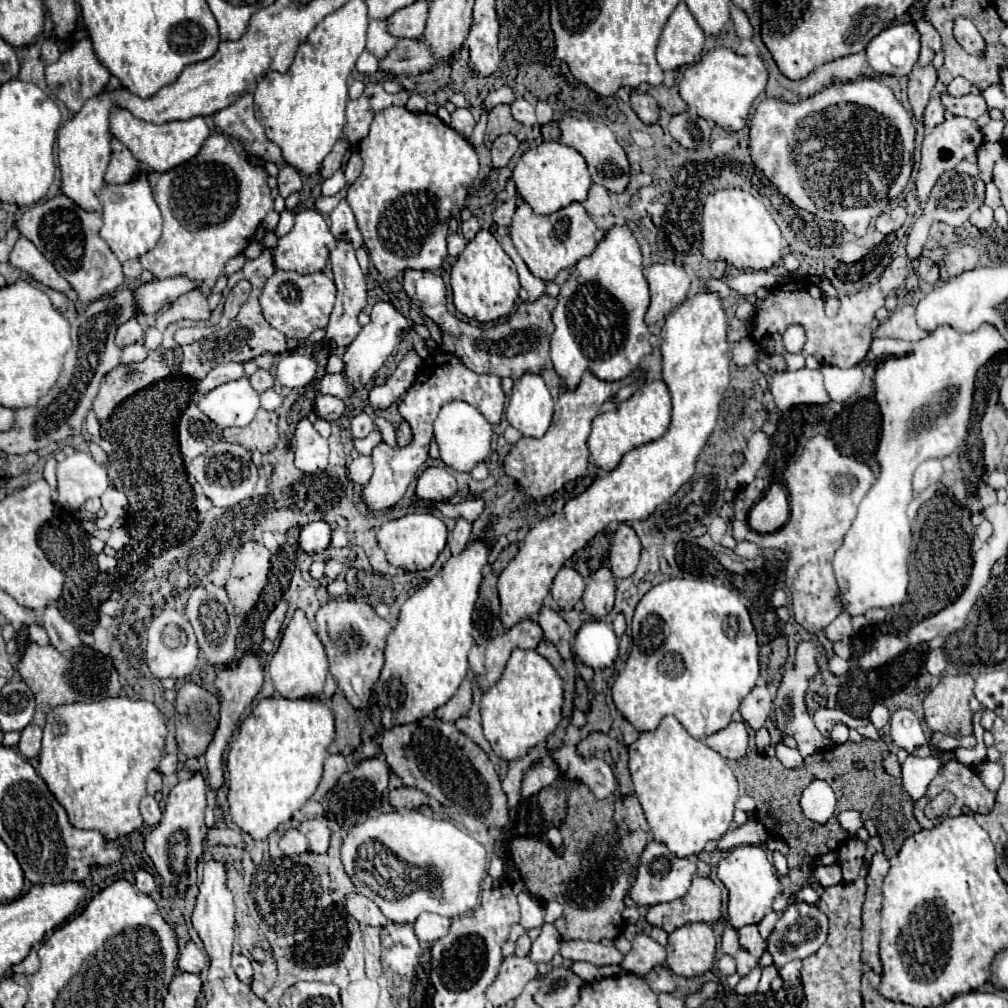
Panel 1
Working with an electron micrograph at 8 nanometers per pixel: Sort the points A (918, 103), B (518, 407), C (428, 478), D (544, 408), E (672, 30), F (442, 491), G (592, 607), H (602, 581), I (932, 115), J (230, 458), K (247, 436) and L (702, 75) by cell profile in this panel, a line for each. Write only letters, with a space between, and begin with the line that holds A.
A
B D
C F
E
G H
I
J
K
L

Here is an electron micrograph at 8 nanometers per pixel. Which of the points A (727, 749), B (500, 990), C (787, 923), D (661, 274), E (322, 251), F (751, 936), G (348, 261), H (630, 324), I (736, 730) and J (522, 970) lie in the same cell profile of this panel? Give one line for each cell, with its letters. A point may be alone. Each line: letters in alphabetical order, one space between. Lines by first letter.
A I
B J
C
D
E
F
G
H

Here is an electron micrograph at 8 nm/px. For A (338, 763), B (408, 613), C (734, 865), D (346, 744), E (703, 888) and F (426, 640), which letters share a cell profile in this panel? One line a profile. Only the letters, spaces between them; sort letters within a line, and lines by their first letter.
A
B F
C
D
E

